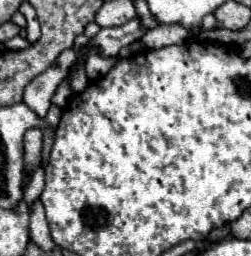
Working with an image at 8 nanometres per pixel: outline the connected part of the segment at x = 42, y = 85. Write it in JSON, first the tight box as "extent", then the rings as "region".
{"extent":[24,48,76,118],"region":[[[74,48],[62,50],[56,58],[56,64],[36,76],[24,90],[24,104],[38,114],[38,118],[46,118],[48,108],[52,106],[52,94],[56,94],[58,86],[66,80],[72,64],[76,60]]]}

